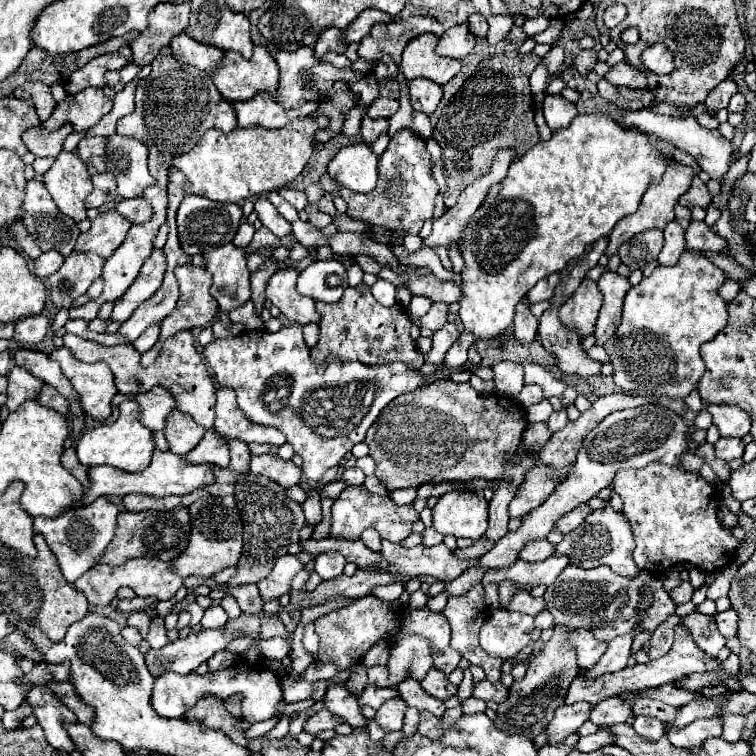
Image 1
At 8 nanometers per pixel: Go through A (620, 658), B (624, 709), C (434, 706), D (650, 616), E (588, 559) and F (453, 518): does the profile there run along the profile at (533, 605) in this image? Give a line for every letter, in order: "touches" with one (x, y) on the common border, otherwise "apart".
A: apart
B: apart
C: apart
D: touches (545, 603)
E: apart
F: apart

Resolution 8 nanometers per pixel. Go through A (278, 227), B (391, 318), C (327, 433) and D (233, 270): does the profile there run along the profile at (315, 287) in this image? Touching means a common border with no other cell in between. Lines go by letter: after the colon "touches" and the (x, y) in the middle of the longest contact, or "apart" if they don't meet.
A: apart
B: touches (334, 301)
C: apart
D: apart

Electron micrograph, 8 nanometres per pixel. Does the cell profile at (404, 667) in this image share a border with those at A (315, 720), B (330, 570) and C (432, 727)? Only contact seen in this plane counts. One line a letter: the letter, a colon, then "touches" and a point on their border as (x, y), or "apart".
A: apart
B: apart
C: apart

